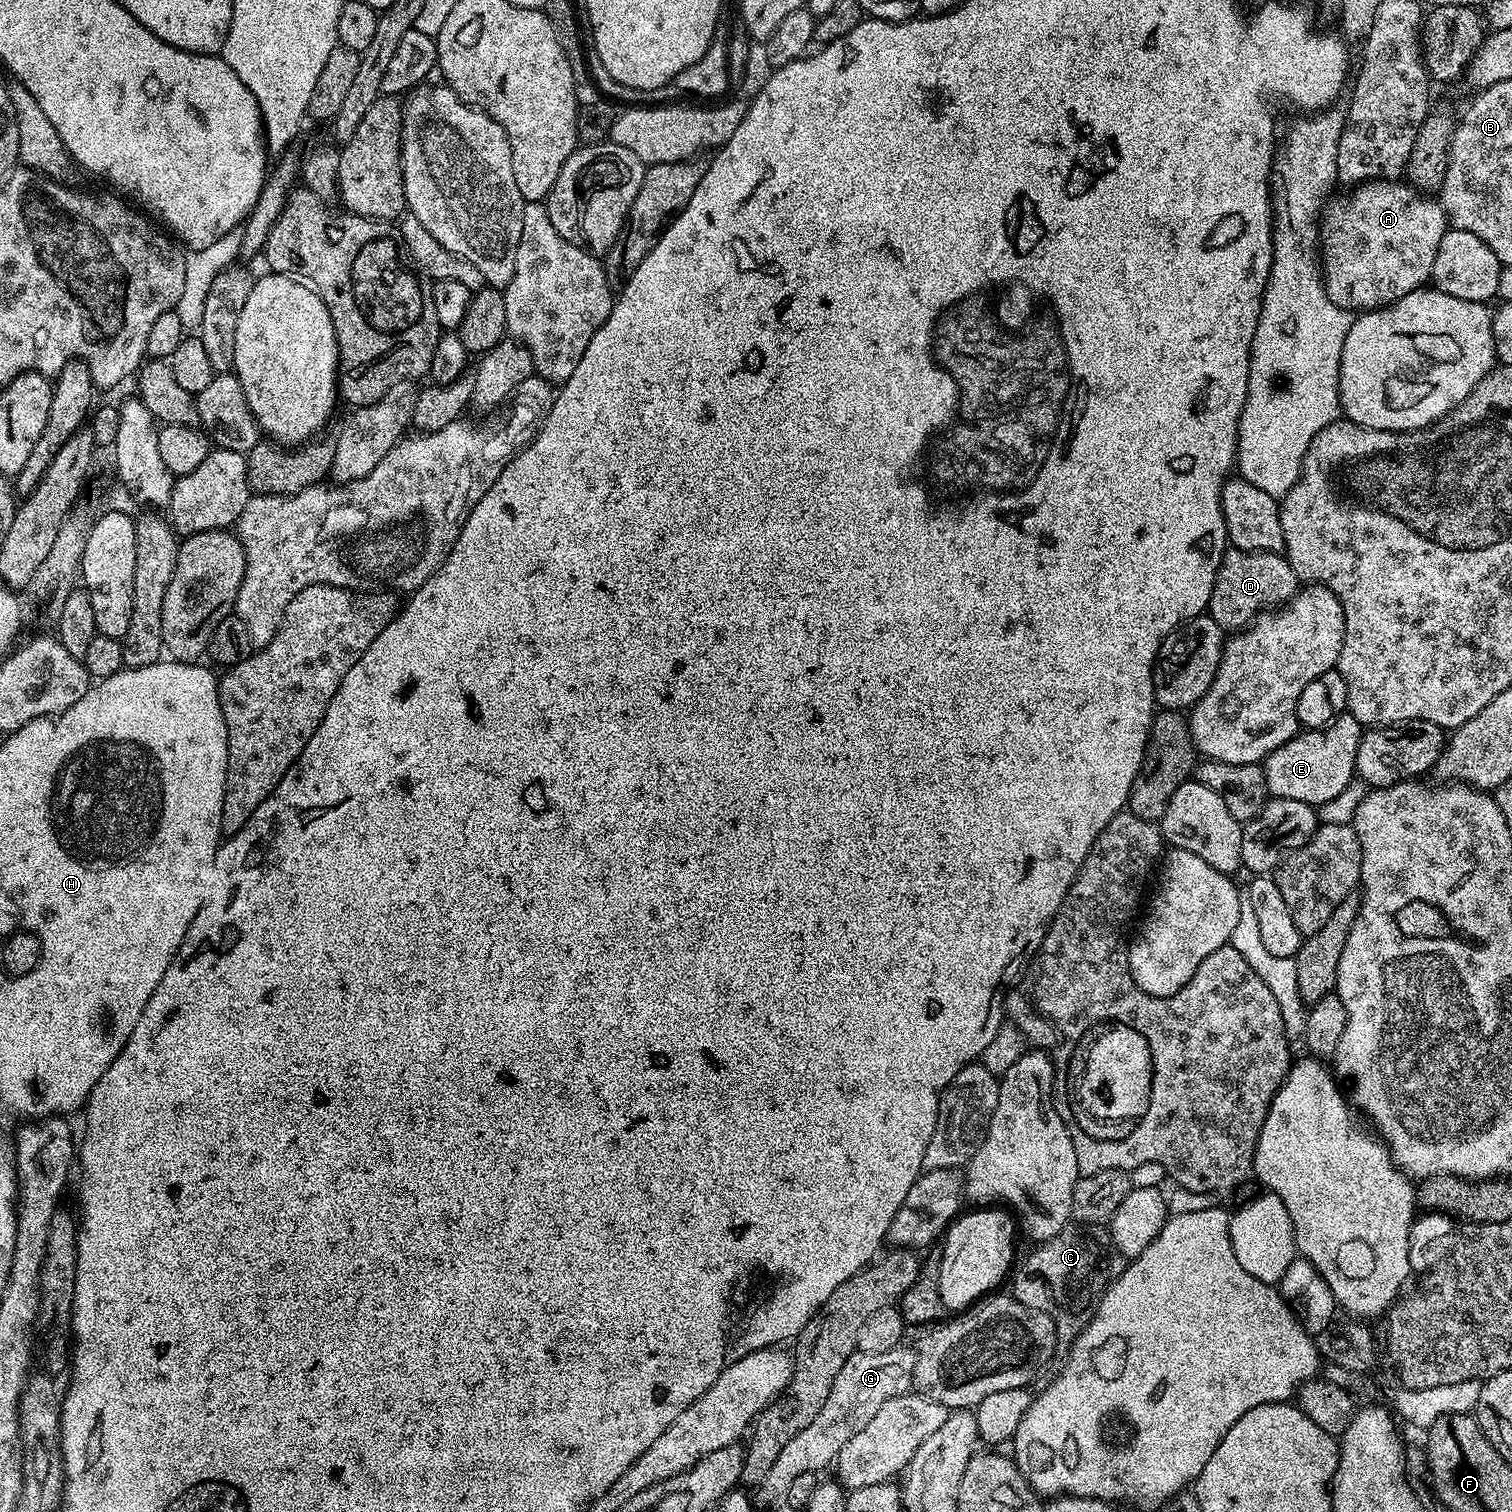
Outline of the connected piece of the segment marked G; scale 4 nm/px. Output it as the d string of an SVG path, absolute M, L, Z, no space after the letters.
M901 1346L894 1350L886 1350L882 1354L866 1354L855 1351L852 1357L842 1366L834 1386L830 1390L830 1398L826 1398L826 1406L818 1410L814 1422L806 1426L782 1449L778 1454L778 1462L770 1466L770 1474L766 1474L763 1484L759 1485L761 1492L768 1500L776 1500L787 1493L790 1482L798 1478L798 1474L807 1472L823 1473L824 1467L835 1461L838 1450L878 1414L882 1402L890 1402L890 1398L903 1396L913 1387L912 1375L914 1374L915 1351L911 1347Z

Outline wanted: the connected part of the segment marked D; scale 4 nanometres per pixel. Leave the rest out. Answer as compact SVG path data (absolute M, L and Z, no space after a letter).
M1229 547L1218 566L1206 612L1225 630L1243 630L1260 615L1288 603L1302 587L1288 557L1278 552L1243 552Z

